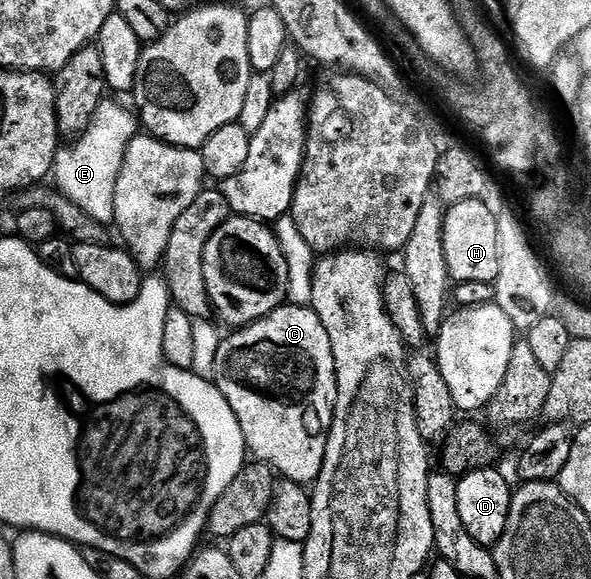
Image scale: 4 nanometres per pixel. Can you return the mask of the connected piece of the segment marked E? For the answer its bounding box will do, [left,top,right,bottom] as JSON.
[52,101,140,225]

